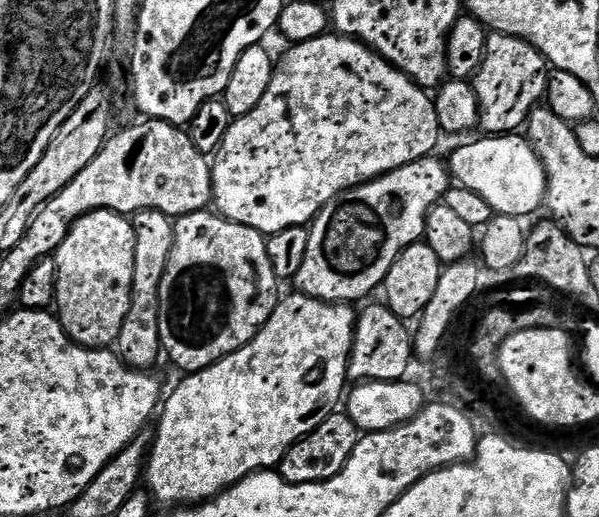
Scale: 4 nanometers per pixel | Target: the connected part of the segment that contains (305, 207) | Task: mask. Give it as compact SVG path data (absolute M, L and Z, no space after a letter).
M327 32L316 39L293 43L289 49L290 51L282 59L280 57L277 59L272 84L268 84L268 92L264 92L260 104L256 104L252 112L231 121L230 127L224 134L223 142L219 144L217 153L213 155L210 168L214 189L213 209L223 218L232 220L236 224L244 224L263 236L284 232L288 228L297 226L309 227L314 217L324 208L324 204L328 204L346 190L376 180L396 168L404 168L404 164L412 164L421 158L431 157L437 151L434 149L438 146L438 138L440 139L433 97L418 83L413 82L402 70L395 68L391 62L384 60L376 51L362 42L357 42L355 38L347 38L337 32Z

